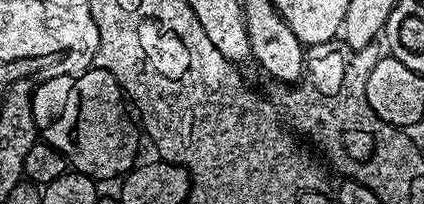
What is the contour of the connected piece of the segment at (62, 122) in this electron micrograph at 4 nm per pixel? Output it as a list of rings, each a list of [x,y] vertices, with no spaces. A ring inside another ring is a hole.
[[[90,67],[86,69],[84,73],[79,73],[76,77],[72,78],[70,85],[73,86],[70,87],[69,94],[66,95],[65,102],[61,105],[61,114],[59,114],[58,117],[46,127],[46,129],[43,129],[44,141],[51,147],[58,149],[59,152],[65,156],[66,162],[68,162],[68,164],[72,166],[76,172],[82,173],[84,177],[91,177],[96,179],[98,182],[104,183],[104,181],[111,180],[112,177],[118,176],[117,178],[120,178],[122,175],[128,174],[130,170],[134,168],[135,162],[133,162],[133,160],[137,157],[137,133],[139,135],[139,129],[135,124],[135,121],[135,126],[133,126],[133,121],[129,118],[128,111],[125,110],[125,107],[127,108],[127,101],[122,94],[121,84],[119,84],[119,82],[115,79],[115,75],[111,75],[105,69]]]

